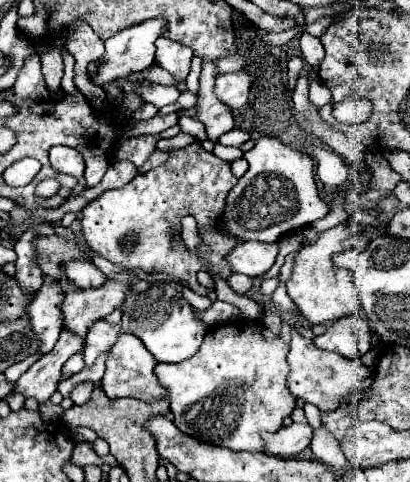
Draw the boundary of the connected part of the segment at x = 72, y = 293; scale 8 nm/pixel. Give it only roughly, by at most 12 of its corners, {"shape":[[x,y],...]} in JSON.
{"shape":[[133,274],[103,288],[61,282],[65,326],[85,338],[125,300]]}

